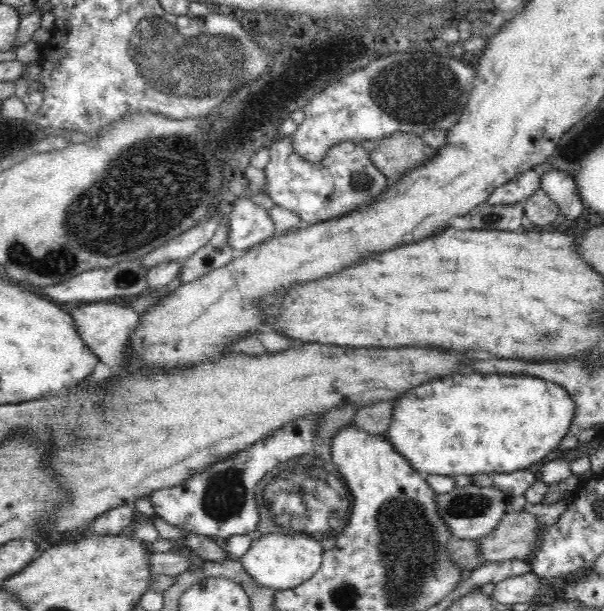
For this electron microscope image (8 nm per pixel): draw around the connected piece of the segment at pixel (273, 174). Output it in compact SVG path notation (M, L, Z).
M290 135L272 143L272 147L269 148L269 157L269 162L263 169L267 181L265 193L272 198L276 206L293 211L307 225L326 222L332 218L340 218L341 215L349 214L355 209L364 207L378 194L381 194L388 185L385 175L378 171L377 167L374 167L368 151L362 146L362 142L358 141L344 140L338 142L328 148L324 159L312 163L296 154L294 144L292 144L292 135Z

